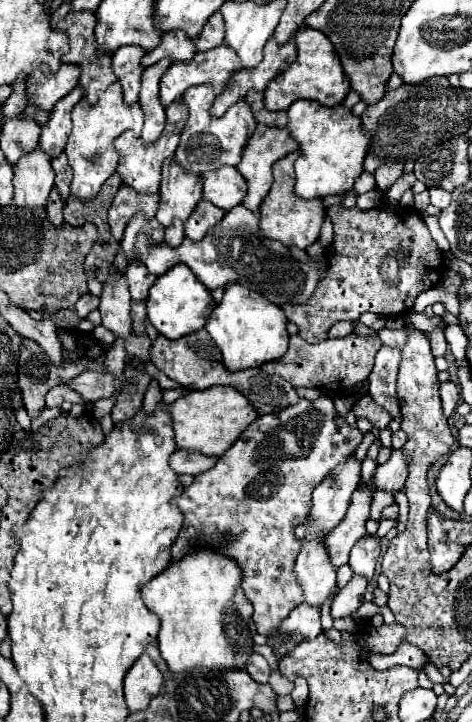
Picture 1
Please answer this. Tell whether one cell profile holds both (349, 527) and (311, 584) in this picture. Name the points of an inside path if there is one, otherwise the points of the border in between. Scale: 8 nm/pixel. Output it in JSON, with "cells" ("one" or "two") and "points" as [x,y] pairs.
{"cells":"two","points":[[324,538],[326,546],[329,550],[329,555],[332,564],[334,565],[334,568],[337,569]]}

